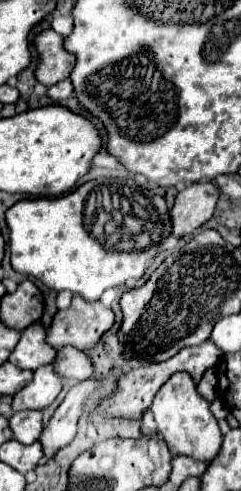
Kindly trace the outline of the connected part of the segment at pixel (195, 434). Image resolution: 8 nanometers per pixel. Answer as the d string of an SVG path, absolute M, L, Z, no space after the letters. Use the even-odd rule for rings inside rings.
M174 373L154 395L152 401L154 421L158 433L166 441L172 455L188 455L198 461L212 461L222 445L222 435L216 423L216 417L210 411L210 403L198 393L196 383L188 373Z

